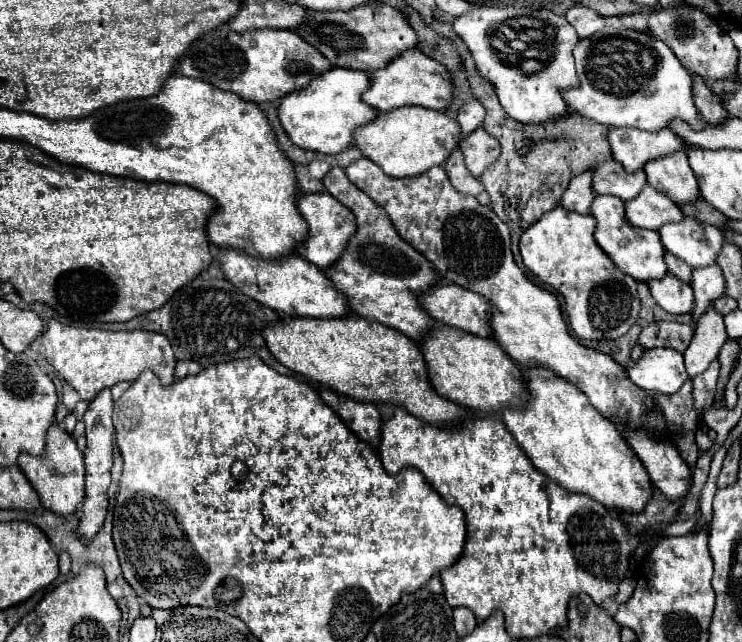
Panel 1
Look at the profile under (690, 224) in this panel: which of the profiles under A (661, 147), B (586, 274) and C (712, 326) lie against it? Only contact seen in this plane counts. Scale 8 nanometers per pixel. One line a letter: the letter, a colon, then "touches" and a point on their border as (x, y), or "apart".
A: apart
B: apart
C: apart

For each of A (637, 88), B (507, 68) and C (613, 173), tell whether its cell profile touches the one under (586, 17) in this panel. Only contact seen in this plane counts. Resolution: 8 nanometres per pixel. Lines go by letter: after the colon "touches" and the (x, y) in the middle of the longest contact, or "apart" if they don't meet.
A: touches (594, 33)
B: touches (572, 26)
C: apart

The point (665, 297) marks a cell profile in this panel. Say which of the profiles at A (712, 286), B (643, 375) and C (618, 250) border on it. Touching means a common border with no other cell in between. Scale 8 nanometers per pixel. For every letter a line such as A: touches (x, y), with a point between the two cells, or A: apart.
A: touches (693, 299)
B: apart
C: touches (658, 279)

